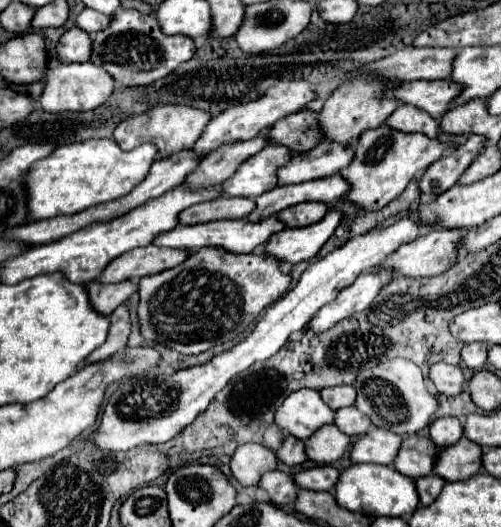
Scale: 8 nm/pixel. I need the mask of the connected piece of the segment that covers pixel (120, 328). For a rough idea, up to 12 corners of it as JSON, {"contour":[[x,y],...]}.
{"contour":[[127,306],[111,314],[109,334],[87,362],[103,362],[123,350],[131,330]]}

